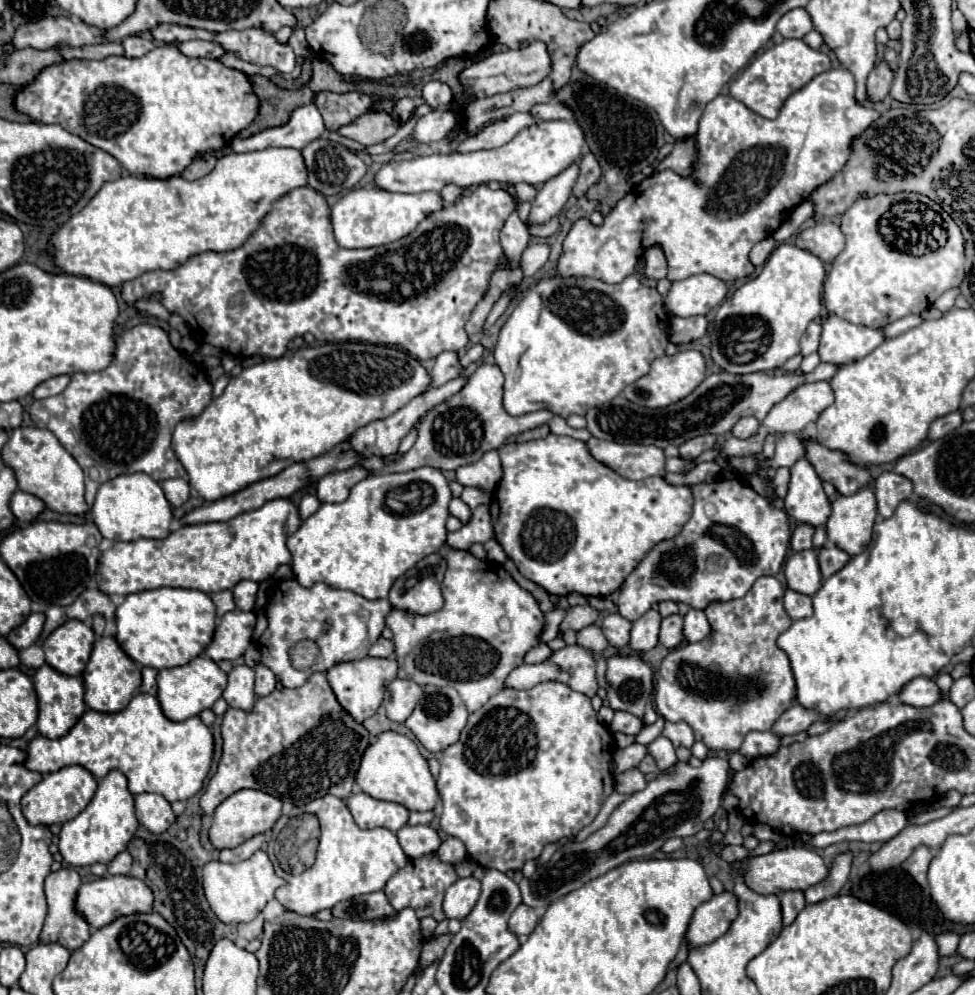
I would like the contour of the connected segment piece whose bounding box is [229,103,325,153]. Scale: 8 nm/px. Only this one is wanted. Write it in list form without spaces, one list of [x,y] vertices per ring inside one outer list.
[[[315,103],[293,109],[289,121],[279,127],[271,127],[265,131],[259,131],[247,139],[233,139],[229,147],[235,153],[247,153],[247,151],[261,151],[269,147],[293,147],[293,149],[305,149],[311,141],[319,139],[323,135],[323,119],[315,107]]]

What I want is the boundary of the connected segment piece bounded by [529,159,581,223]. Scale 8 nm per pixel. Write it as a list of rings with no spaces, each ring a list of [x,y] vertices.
[[[577,159],[565,171],[561,171],[557,177],[549,179],[543,185],[543,189],[537,193],[537,197],[531,203],[529,223],[543,223],[559,215],[559,211],[565,207],[567,199],[571,197],[571,189],[579,177],[579,165],[581,161]]]

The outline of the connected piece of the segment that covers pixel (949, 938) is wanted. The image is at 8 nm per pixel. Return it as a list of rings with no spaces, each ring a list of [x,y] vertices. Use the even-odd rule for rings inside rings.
[[[945,933],[945,935],[939,935],[939,939],[935,939],[935,941],[939,947],[939,955],[955,955],[959,935],[957,933]]]

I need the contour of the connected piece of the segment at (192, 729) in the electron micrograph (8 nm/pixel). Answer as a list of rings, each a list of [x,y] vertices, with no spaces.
[[[137,693],[123,711],[85,711],[77,725],[59,739],[43,735],[33,737],[27,743],[23,765],[37,773],[53,773],[67,765],[81,765],[97,779],[117,769],[127,777],[129,791],[133,795],[149,791],[159,793],[173,803],[185,801],[201,791],[211,767],[211,757],[213,735],[199,717],[173,723],[163,715],[159,701],[153,695]]]

